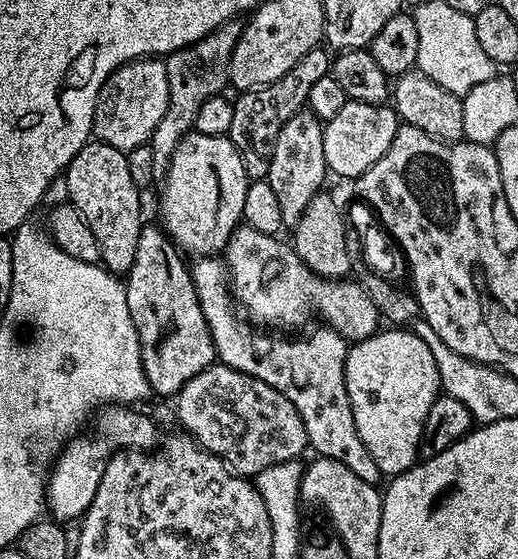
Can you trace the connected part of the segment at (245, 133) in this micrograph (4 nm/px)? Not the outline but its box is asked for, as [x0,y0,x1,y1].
[228,47,331,180]

